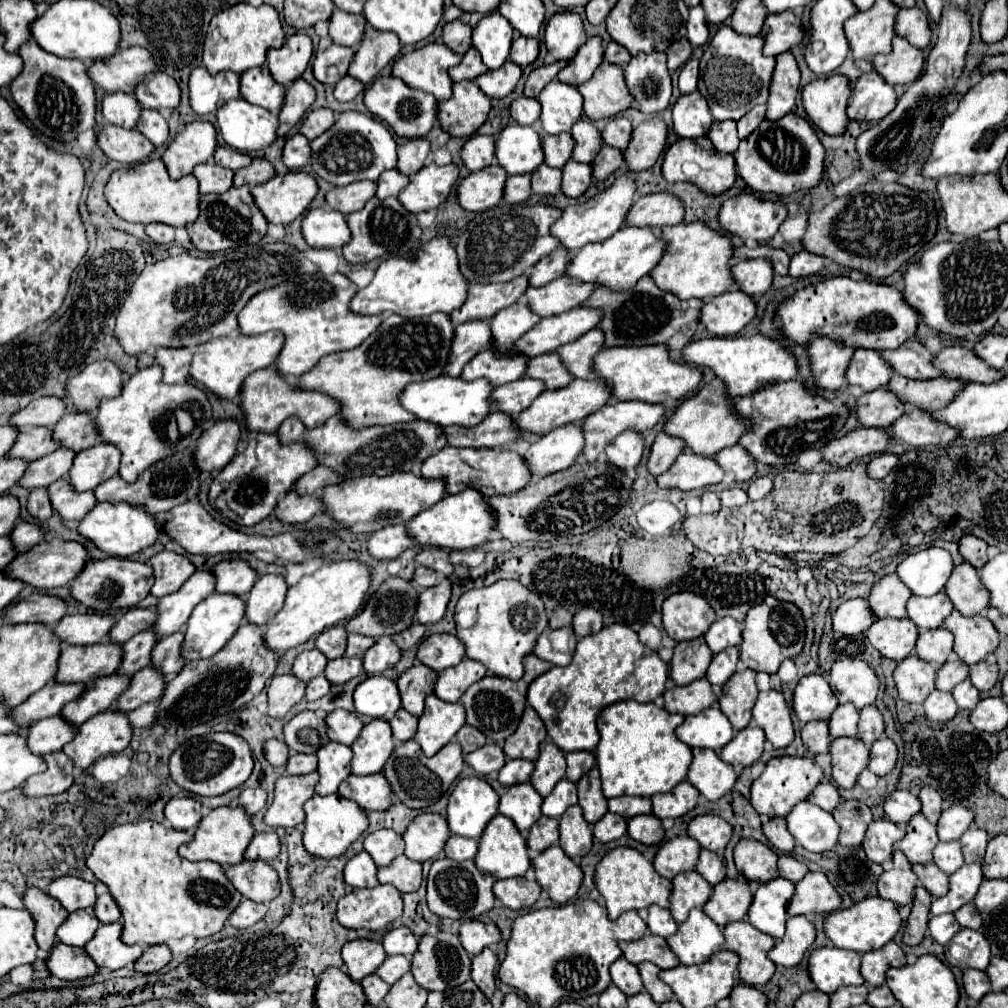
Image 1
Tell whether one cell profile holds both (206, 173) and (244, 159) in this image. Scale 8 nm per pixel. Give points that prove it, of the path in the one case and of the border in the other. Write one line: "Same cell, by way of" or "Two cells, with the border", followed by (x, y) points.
Two cells, with the border (212, 160), (215, 161), (217, 165), (235, 171)

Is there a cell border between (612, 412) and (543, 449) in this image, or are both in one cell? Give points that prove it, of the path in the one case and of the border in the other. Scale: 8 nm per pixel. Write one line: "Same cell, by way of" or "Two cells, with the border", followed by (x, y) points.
Two cells, with the border (578, 462), (578, 456), (580, 455), (580, 452), (582, 452), (584, 447), (584, 433), (582, 432), (582, 428), (580, 428), (579, 423)

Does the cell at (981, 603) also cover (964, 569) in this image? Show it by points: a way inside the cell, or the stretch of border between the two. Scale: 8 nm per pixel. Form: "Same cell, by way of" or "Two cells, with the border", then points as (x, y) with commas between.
Same cell, by way of (971, 587)

